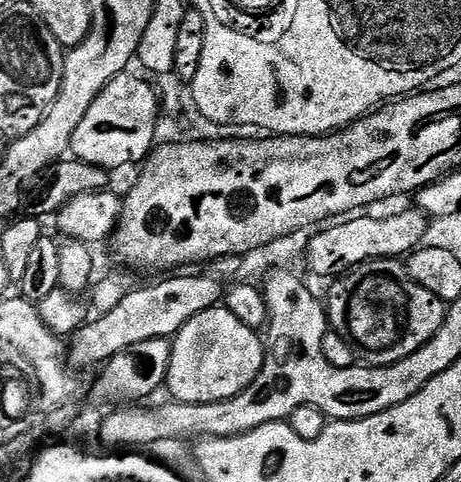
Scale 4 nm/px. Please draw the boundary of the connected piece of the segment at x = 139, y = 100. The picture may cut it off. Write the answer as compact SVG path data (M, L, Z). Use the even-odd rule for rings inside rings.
M126 72L119 73L100 92L98 99L90 103L86 119L78 123L70 150L77 161L85 161L109 171L120 169L123 165L139 166L157 144L156 120L162 114L162 105L152 81L136 79Z

